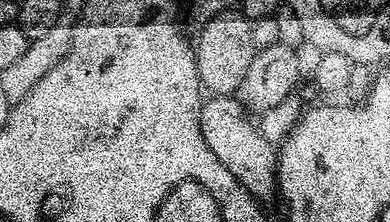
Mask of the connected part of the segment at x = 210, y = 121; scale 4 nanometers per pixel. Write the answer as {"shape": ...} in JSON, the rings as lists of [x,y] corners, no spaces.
{"shape":[[[210,96],[202,102],[200,130],[207,147],[211,148],[212,153],[227,167],[229,173],[235,175],[254,200],[265,203],[275,197],[278,190],[278,154],[274,146],[260,133],[254,120],[251,121],[248,116],[250,117],[250,114],[244,104],[236,96]]]}

